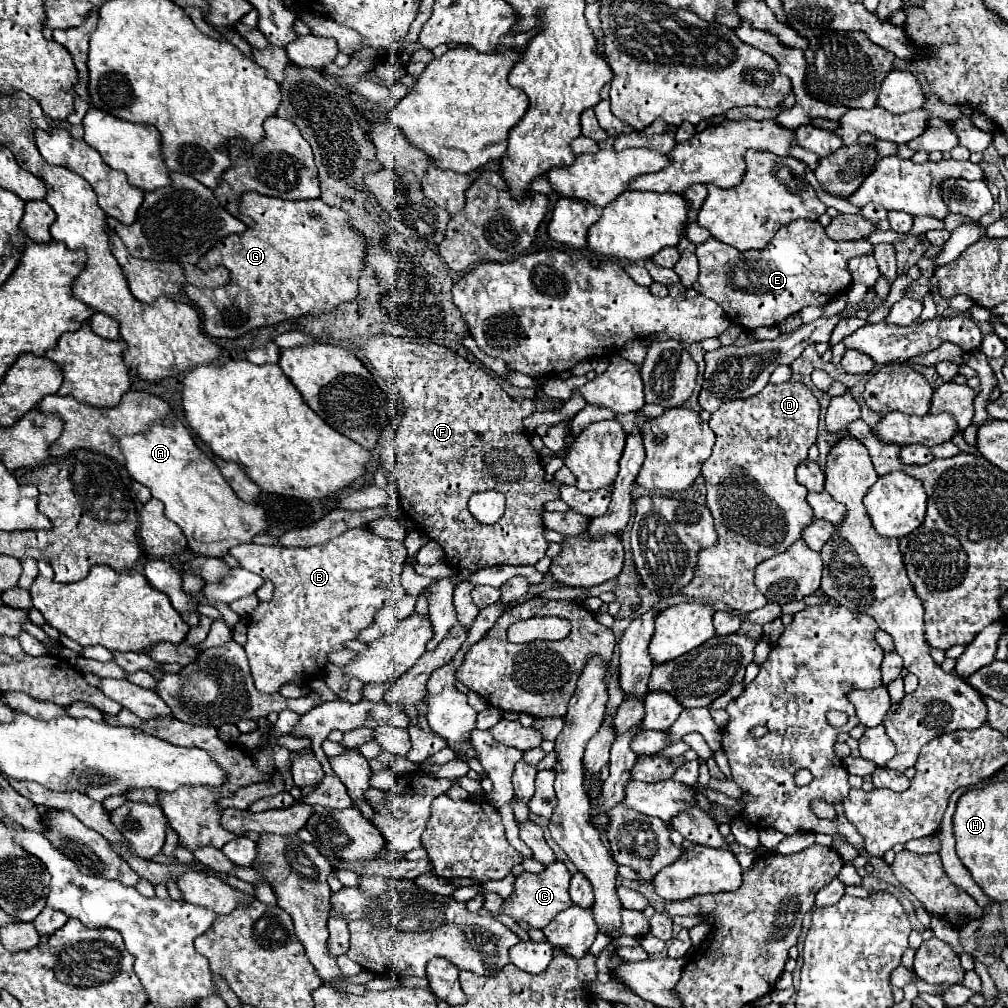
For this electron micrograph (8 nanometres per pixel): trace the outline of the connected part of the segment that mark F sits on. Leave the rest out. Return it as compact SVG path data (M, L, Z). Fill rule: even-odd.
M396 339L392 359L386 355L384 365L378 363L376 373L392 385L392 392L386 393L398 395L394 419L398 420L398 431L391 423L382 429L379 440L384 440L384 449L380 451L380 463L388 479L398 481L404 513L414 519L420 531L440 543L446 553L446 563L454 569L478 571L492 565L534 565L542 559L548 549L544 537L546 527L542 523L544 503L560 499L560 491L554 483L544 479L546 471L540 463L540 455L524 433L522 419L536 411L534 401L514 401L484 367L466 361L438 343L406 343L406 339ZM486 489L502 491L506 497L504 517L496 525L482 525L468 511L468 499Z

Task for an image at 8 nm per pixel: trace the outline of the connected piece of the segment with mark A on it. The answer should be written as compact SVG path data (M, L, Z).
M174 417L172 419L174 427L164 427L164 425L154 425L148 433L142 435L126 435L118 443L122 447L122 453L126 457L126 469L134 481L140 481L152 491L152 497L160 499L166 507L166 517L174 521L186 535L190 551L196 555L206 555L206 557L224 557L228 555L228 549L240 543L252 543L256 535L262 535L268 531L268 521L266 521L266 511L258 503L246 503L242 501L228 481L222 477L218 465L208 459L206 453L202 453L196 443L192 441L188 429Z

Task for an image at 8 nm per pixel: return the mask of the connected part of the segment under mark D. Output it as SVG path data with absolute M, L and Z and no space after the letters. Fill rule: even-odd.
M768 383L758 395L744 401L726 401L716 413L712 413L708 425L716 433L716 443L710 459L702 467L702 475L708 487L708 509L716 521L718 545L698 555L698 575L682 589L684 595L694 597L696 601L724 605L736 613L750 613L768 603L754 585L756 565L786 551L814 521L812 507L806 503L808 491L796 481L796 467L808 457L808 447L816 443L818 413L820 407L816 397L802 383Z

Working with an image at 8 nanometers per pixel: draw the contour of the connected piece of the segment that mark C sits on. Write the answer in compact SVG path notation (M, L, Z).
M554 861L552 865L548 865L542 873L534 875L534 873L528 873L524 871L518 879L516 879L516 885L514 885L514 895L510 897L510 901L504 903L504 913L510 915L512 919L522 919L526 921L528 925L536 927L536 929L542 929L546 927L560 911L568 909L572 903L570 903L570 897L568 897L568 887L570 887L570 871L566 869L564 863L560 861Z

